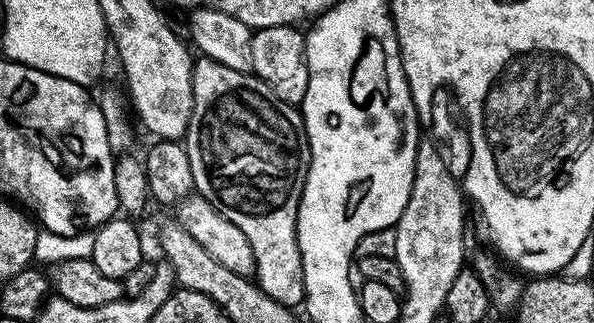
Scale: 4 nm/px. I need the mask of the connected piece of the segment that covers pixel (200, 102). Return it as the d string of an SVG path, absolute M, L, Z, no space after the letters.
M198 56L193 62L193 106L183 138L187 159L191 159L193 187L251 243L255 255L255 284L281 305L297 307L305 299L305 276L297 246L297 208L309 170L309 140L300 108L288 105L252 72L235 71L209 57Z

